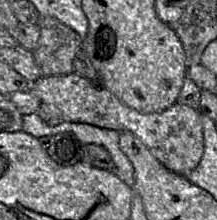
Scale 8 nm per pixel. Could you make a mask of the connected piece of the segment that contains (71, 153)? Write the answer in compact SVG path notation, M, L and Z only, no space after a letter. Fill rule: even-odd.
M60 132L38 138L43 150L61 167L75 164L80 160L81 143L70 132Z

